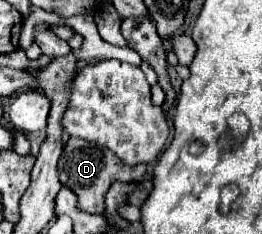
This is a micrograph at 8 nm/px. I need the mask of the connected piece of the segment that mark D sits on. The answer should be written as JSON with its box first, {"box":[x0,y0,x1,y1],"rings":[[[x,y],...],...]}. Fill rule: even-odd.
{"box":[58,137,146,215],"rings":[[[70,137],[66,141],[60,163],[58,163],[60,183],[64,187],[70,187],[78,195],[80,211],[86,211],[86,213],[92,213],[92,215],[102,215],[104,213],[104,195],[108,193],[108,189],[114,181],[128,181],[128,183],[140,181],[144,173],[146,173],[146,165],[128,167],[112,151],[108,151],[108,149],[96,145],[96,143],[76,139],[76,137]]]}

